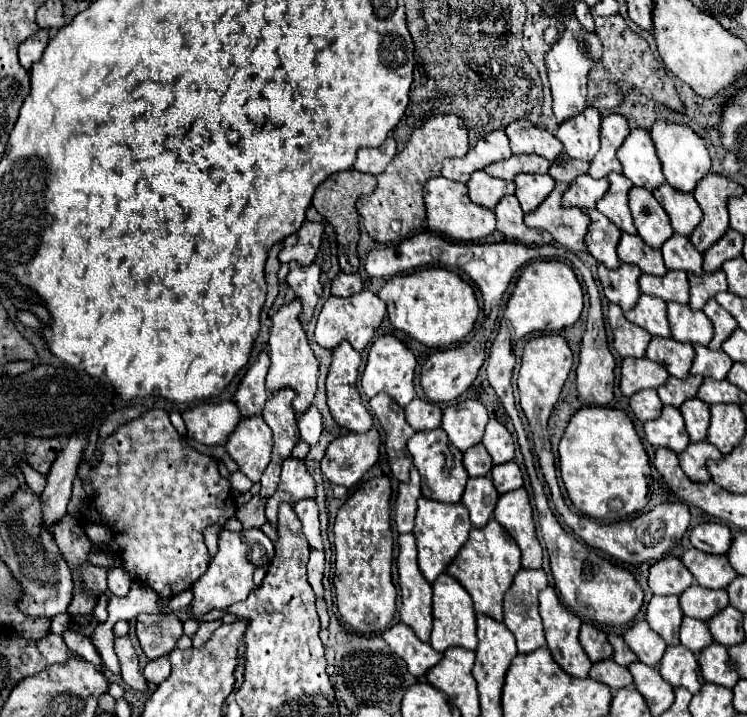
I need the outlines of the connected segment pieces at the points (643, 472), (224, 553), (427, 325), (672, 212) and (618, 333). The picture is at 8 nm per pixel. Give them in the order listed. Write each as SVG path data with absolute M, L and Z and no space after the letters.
M608 407L578 409L560 439L558 455L564 487L580 513L592 519L612 521L642 511L648 505L650 461L624 411Z
M222 529L218 535L218 543L220 543L220 549L210 561L208 571L192 585L194 599L190 605L196 617L202 617L210 609L226 609L232 603L244 601L250 591L260 587L270 567L270 561L274 557L274 545L260 529L248 529L248 537L244 535L244 531L234 533L234 531Z
M426 267L410 275L396 275L386 281L378 297L386 301L390 323L396 329L434 349L448 349L460 343L474 329L478 317L478 301L472 287L456 273L442 267Z
M664 183L658 187L654 197L668 213L674 233L688 237L694 231L694 227L700 223L702 209L696 203L694 195L684 195L682 191L676 191L674 187L668 187L668 183Z
M612 303L608 305L608 325L614 333L614 349L620 357L644 357L652 335L630 323L624 311Z

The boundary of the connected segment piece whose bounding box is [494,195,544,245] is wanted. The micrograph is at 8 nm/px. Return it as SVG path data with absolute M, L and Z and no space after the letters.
M514 195L504 197L496 207L494 207L496 219L498 219L498 231L504 233L510 239L516 239L518 243L524 245L542 245L542 233L538 229L530 229L524 225L522 217L524 211Z

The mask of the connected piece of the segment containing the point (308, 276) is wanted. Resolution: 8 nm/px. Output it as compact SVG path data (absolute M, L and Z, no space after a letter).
M290 263L290 273L286 277L286 283L292 287L294 295L302 301L300 321L302 321L304 327L312 319L314 307L316 307L316 303L322 295L320 275L322 275L322 269L320 269L318 263L310 263L308 267L298 265L298 263Z

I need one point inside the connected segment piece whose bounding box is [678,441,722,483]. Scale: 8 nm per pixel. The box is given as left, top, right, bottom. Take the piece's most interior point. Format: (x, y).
(693, 459)

